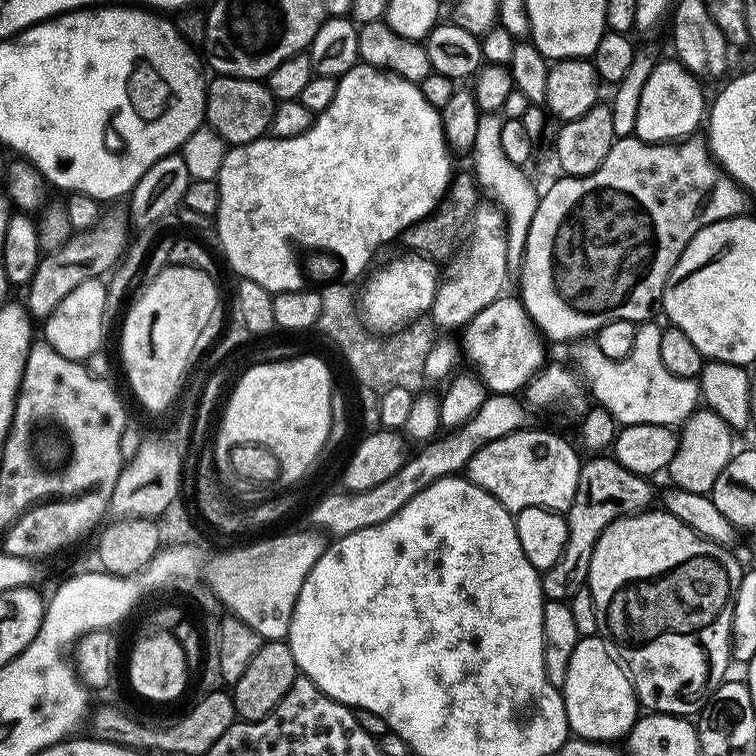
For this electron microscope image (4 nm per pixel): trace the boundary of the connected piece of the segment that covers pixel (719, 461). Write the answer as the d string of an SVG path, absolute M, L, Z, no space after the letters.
M708 406L697 407L696 411L688 415L679 429L678 450L672 461L668 463L666 476L669 476L675 487L681 488L687 493L708 494L711 493L714 482L718 482L718 474L726 470L734 455L732 448L733 429L723 420L716 411Z

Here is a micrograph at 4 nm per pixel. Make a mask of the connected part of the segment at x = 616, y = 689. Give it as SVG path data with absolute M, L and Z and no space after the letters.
M603 635L586 636L574 646L574 654L570 654L562 695L571 735L581 740L617 741L618 736L622 738L631 733L638 719L632 677L623 663L613 653L613 657L608 653L607 643Z

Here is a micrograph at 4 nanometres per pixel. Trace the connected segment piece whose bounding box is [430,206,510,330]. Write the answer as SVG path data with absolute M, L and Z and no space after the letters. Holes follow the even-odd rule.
M481 206L477 208L470 225L470 235L462 255L455 261L456 269L449 280L439 281L436 297L430 309L430 317L440 328L463 329L490 302L499 300L508 280L508 243L510 237L503 212L499 207ZM468 244L468 249L467 248ZM460 260L460 261L459 261ZM504 288L504 289L503 289Z

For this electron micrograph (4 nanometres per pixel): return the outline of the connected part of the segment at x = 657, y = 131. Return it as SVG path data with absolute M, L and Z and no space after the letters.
M669 58L660 60L654 66L650 78L646 78L646 86L642 86L642 98L638 106L635 136L642 142L651 144L667 144L680 142L691 137L696 127L706 120L706 100L700 89L701 81L687 72L679 60Z

